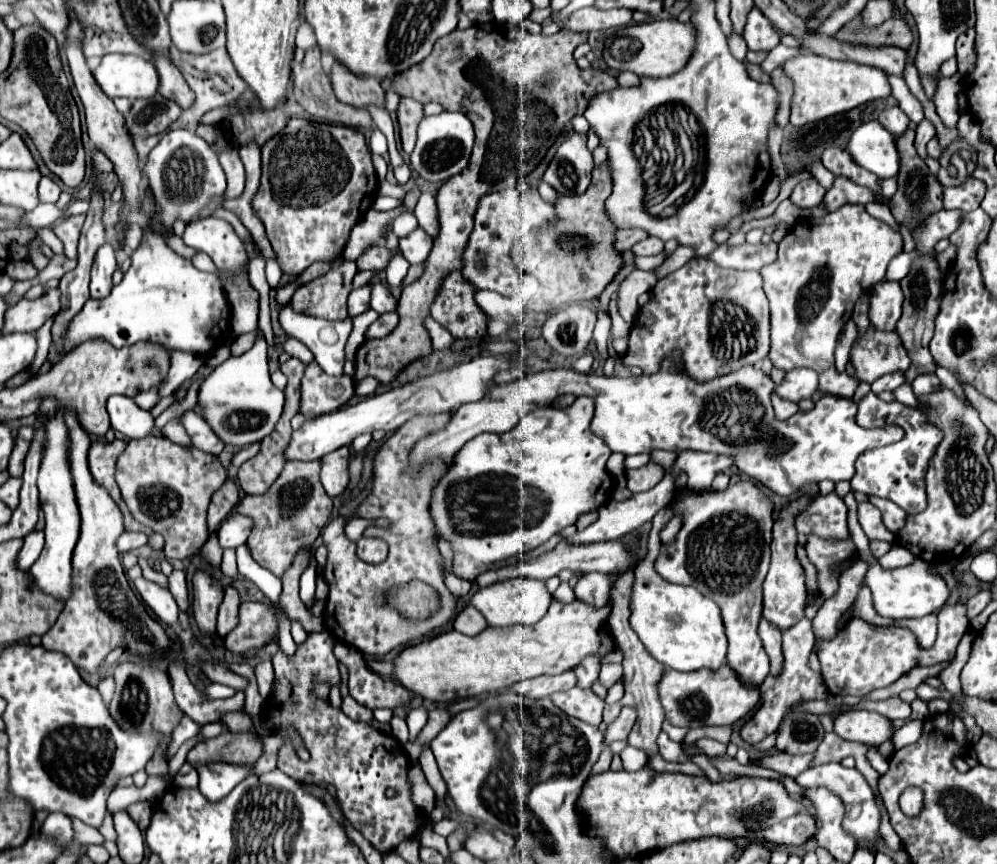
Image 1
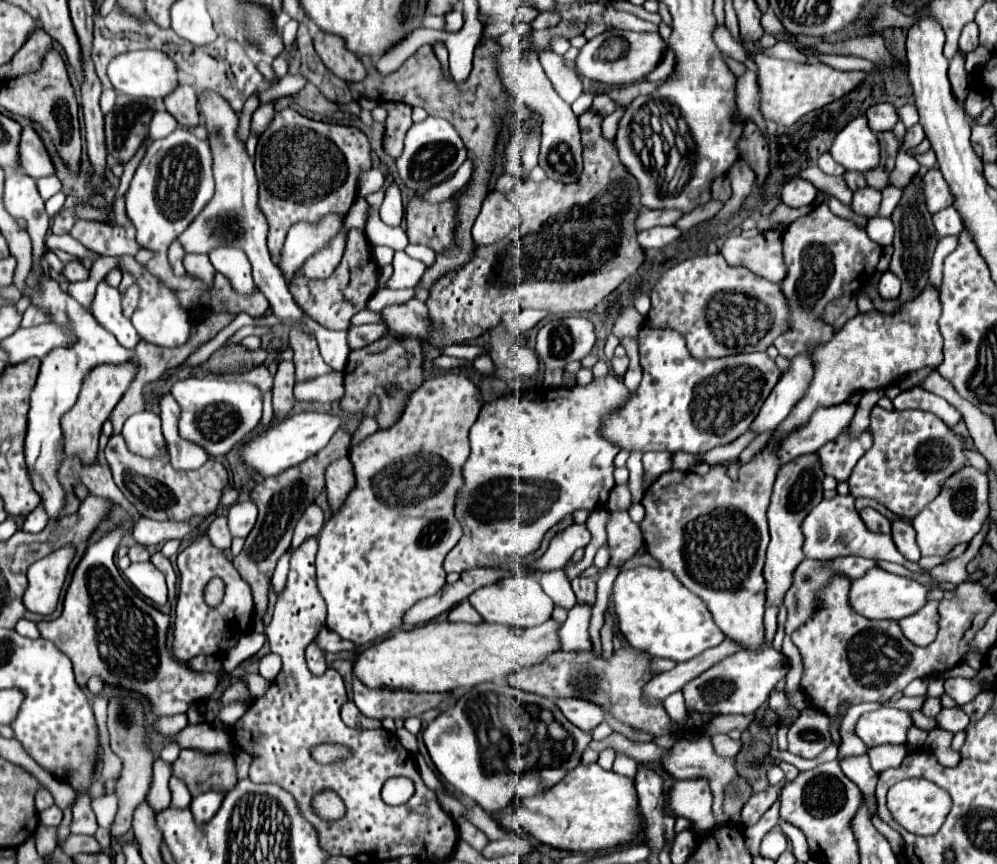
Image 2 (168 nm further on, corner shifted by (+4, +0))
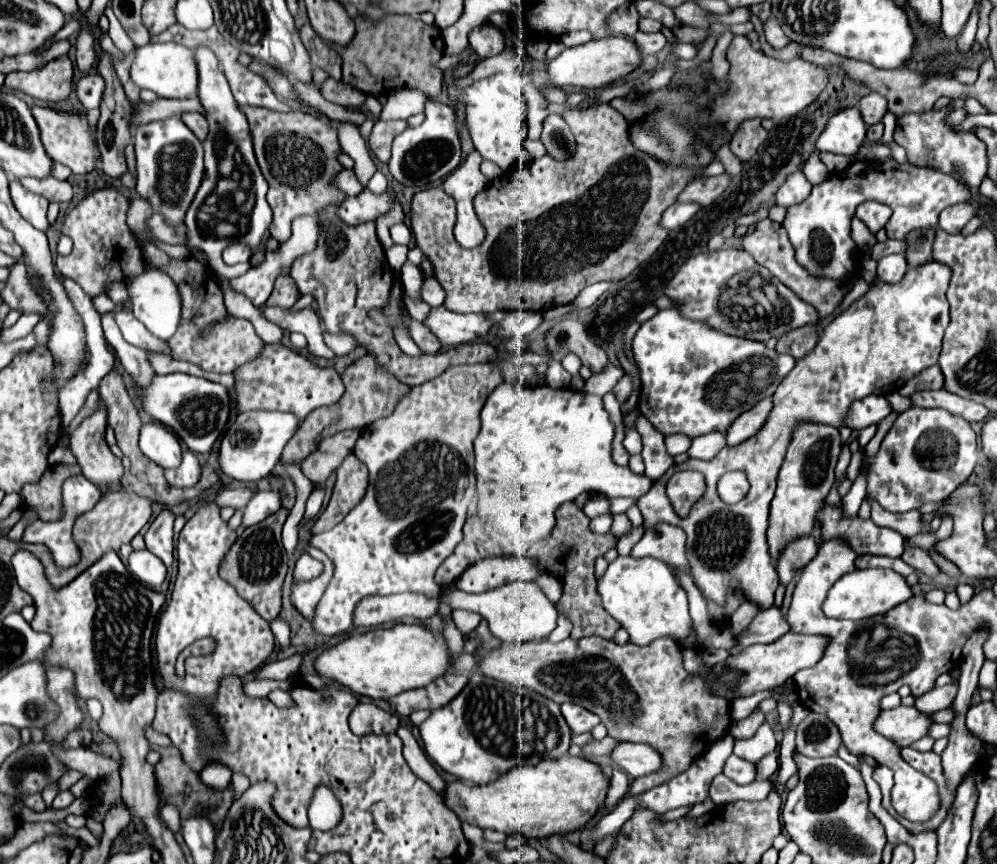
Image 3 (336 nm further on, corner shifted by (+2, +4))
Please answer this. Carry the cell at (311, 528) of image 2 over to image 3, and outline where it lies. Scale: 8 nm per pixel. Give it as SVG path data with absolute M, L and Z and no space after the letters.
M348 429L322 439L316 447L316 453L308 455L308 459L302 461L302 473L314 485L322 485L328 479L328 475L342 463L342 459L348 457L348 453L352 453L352 447L360 433L360 429Z

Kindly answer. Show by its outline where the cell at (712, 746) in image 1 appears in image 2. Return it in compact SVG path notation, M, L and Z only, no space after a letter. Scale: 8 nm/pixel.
M714 735L712 745L718 755L728 755L728 757L734 757L740 749L740 741L732 741L728 735Z

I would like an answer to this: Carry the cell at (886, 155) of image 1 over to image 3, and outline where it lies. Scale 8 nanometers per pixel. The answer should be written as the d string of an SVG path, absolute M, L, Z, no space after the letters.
M846 107L832 115L820 133L816 147L820 151L854 155L866 139L866 125L856 107Z

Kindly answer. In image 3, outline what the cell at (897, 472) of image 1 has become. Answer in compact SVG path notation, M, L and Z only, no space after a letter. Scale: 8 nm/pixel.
M912 407L898 415L880 451L868 467L868 495L886 511L906 513L924 501L942 501L972 473L978 459L978 439L968 421L944 409Z

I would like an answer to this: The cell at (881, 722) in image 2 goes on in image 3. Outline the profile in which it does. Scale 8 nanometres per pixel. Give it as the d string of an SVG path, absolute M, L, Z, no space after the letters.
M896 707L890 711L882 711L876 719L874 727L884 737L892 739L896 745L906 747L914 741L928 735L928 729L932 725L932 717L926 713L920 713L916 707Z

